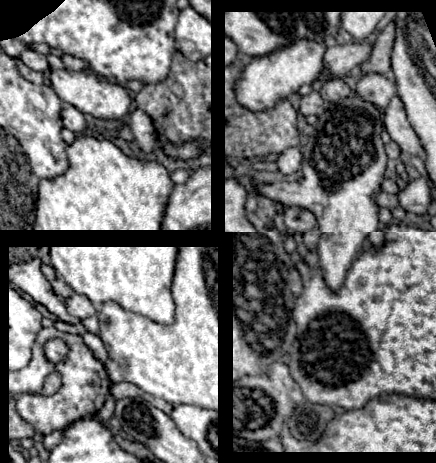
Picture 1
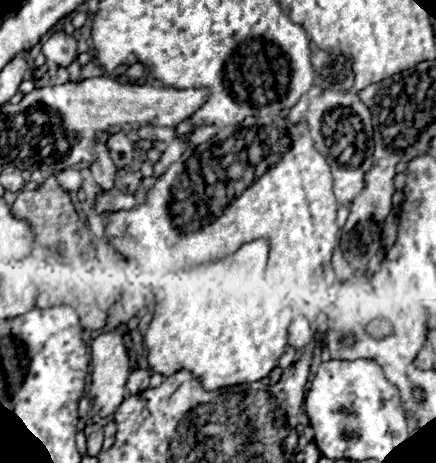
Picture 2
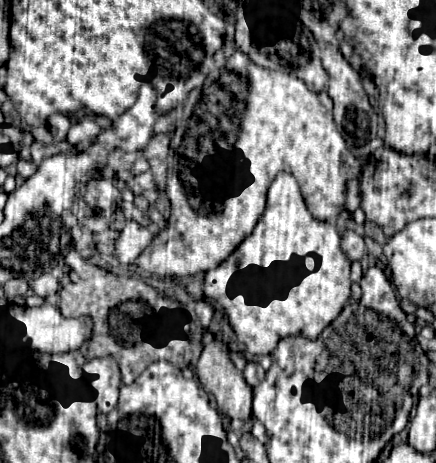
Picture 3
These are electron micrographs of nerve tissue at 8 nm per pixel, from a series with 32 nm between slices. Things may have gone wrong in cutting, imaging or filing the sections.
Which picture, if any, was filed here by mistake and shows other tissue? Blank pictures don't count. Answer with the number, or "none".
none

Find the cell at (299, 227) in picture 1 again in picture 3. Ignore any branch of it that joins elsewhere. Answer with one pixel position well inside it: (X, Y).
(97, 193)

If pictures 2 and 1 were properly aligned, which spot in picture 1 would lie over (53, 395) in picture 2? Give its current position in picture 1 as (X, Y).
(89, 37)

